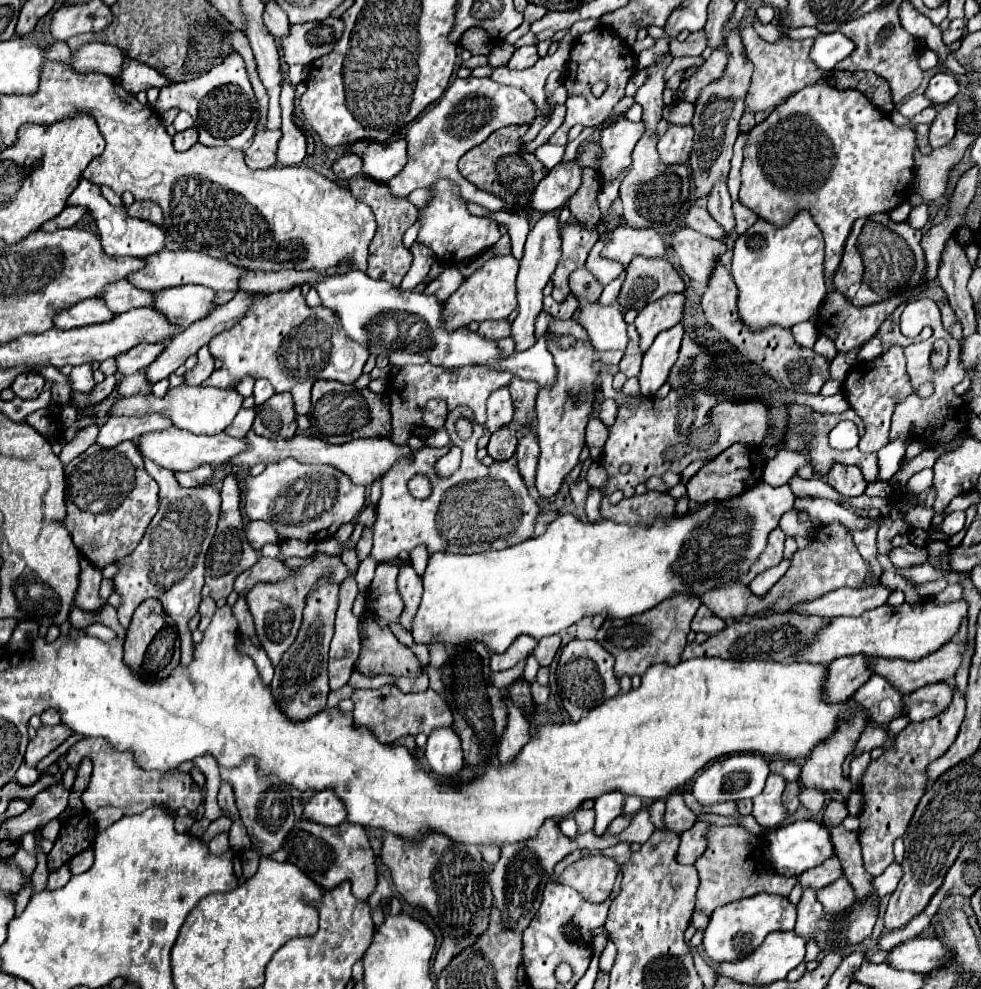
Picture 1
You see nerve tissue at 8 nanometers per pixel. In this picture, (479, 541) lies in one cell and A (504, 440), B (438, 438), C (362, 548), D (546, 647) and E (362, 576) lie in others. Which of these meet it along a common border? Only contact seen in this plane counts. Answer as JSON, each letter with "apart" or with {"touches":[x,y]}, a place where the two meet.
{"A":{"touches":[504,460]},"B":{"touches":[444,446]},"C":{"touches":[371,541]},"D":"apart","E":{"touches":[373,558]}}

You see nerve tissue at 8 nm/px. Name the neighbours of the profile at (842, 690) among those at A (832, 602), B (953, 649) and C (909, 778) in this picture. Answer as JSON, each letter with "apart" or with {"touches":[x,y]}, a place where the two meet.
{"A":"apart","B":{"touches":[871,666]},"C":"apart"}

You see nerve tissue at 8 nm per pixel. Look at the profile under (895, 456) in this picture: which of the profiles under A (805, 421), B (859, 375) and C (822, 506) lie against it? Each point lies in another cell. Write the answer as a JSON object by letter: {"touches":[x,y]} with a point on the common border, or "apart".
{"A":{"touches":[878,465]},"B":{"touches":[882,446]},"C":"apart"}

